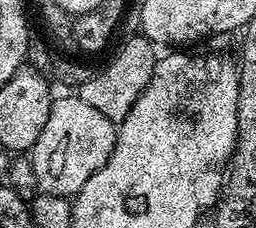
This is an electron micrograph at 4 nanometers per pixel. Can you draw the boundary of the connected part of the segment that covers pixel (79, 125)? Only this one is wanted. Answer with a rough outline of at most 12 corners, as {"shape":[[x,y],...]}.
{"shape":[[51,99],[28,153],[39,189],[67,198],[108,162],[115,121]]}

